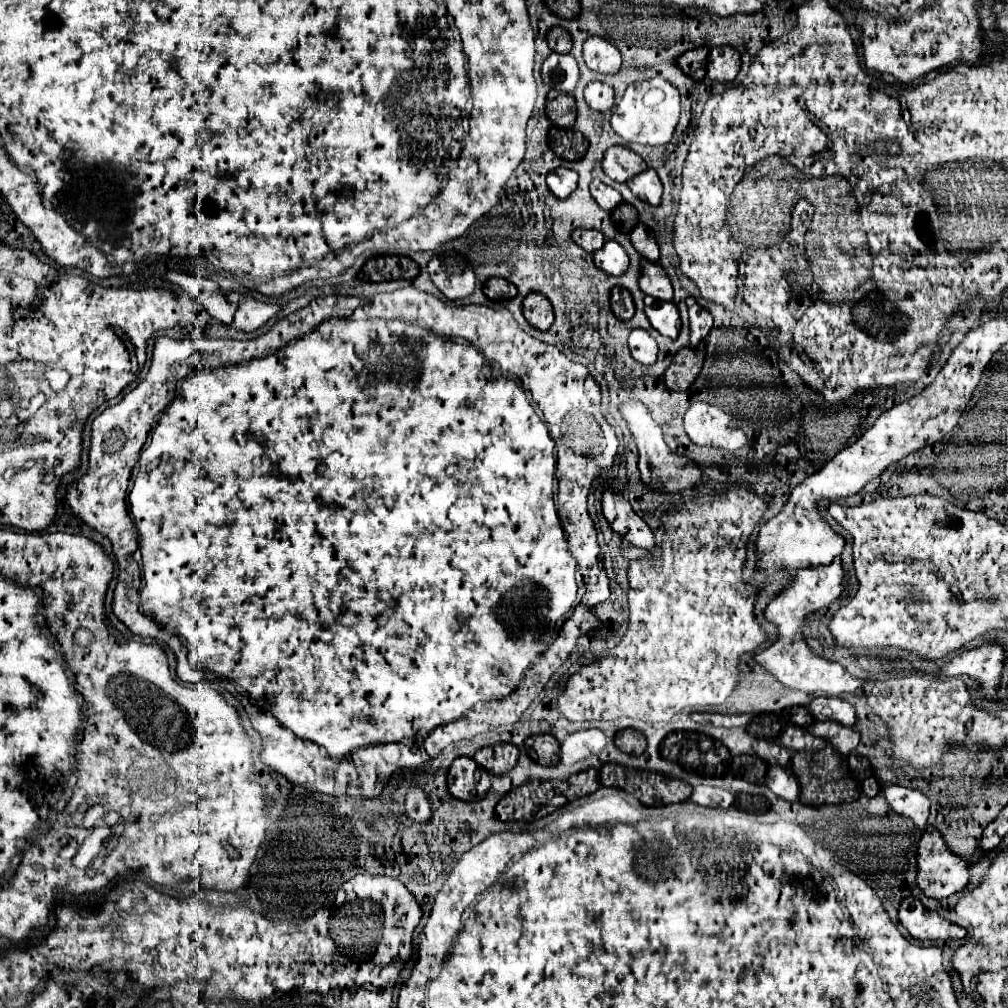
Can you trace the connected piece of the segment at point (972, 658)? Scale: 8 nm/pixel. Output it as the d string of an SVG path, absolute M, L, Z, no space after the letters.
M981 646L957 656L951 664L947 664L941 672L945 676L971 676L981 682L981 690L977 692L981 698L995 700L999 690L999 676L1003 668L1003 648L1001 646Z

